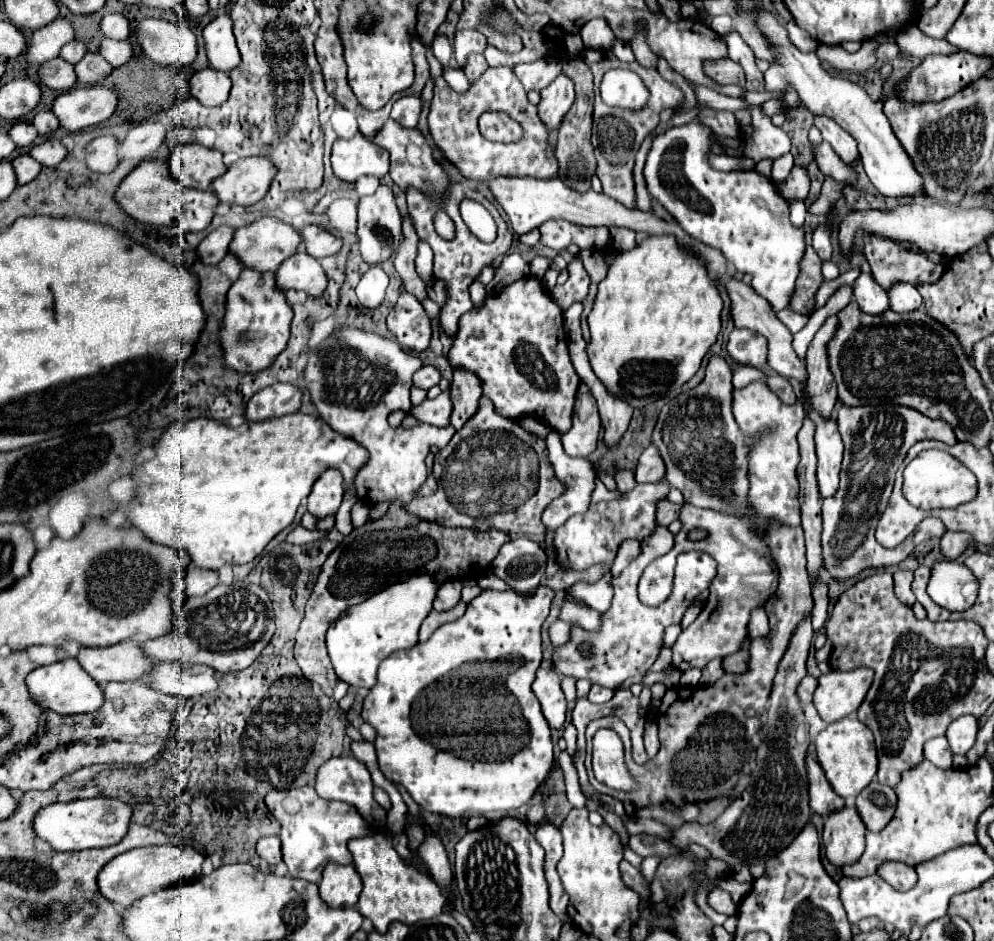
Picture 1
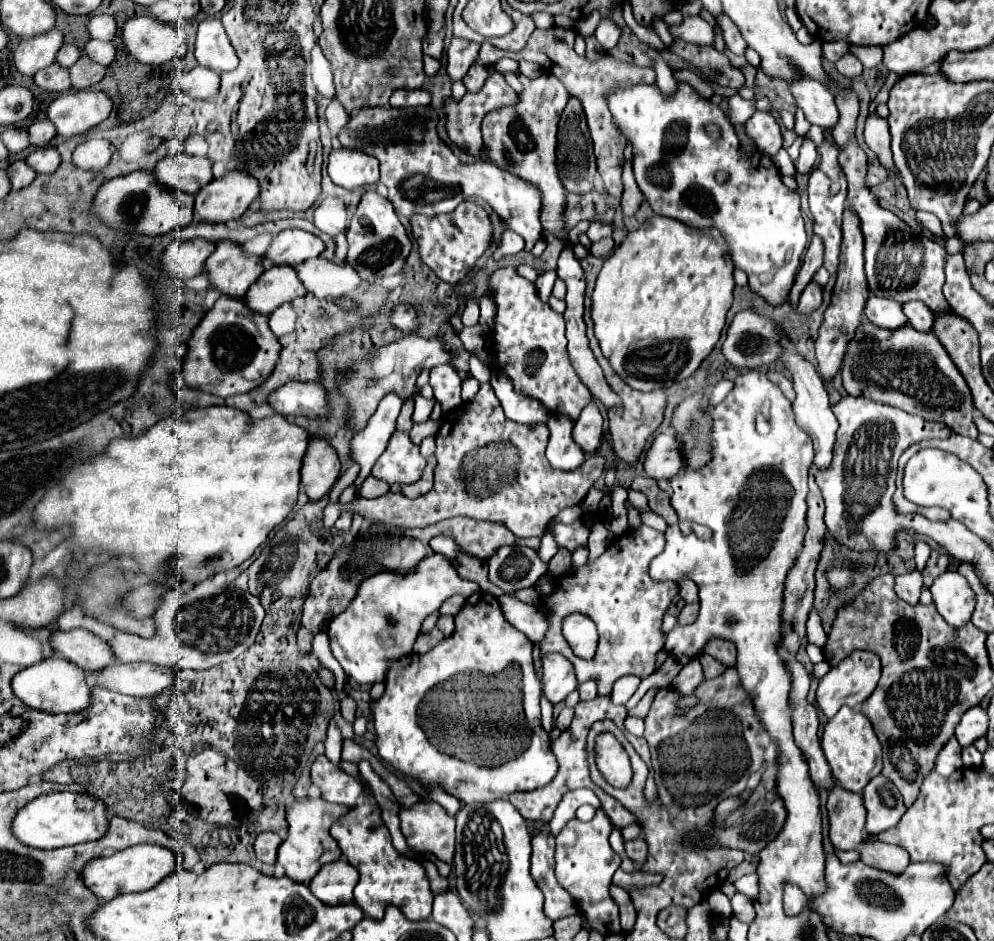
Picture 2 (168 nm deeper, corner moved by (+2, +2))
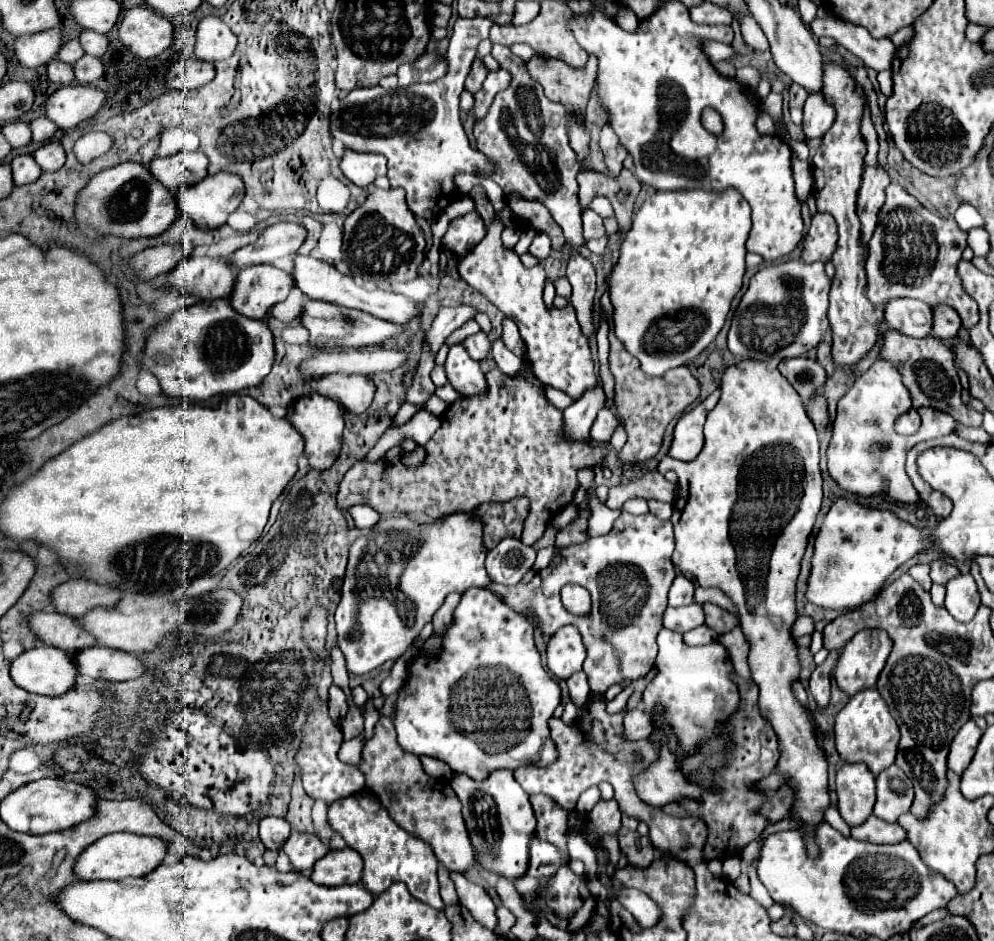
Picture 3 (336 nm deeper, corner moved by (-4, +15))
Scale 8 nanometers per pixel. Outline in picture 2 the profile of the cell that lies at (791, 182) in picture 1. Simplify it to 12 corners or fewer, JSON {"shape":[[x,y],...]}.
{"shape":[[806,138],[794,162],[798,172],[810,172],[816,156],[816,144]]}

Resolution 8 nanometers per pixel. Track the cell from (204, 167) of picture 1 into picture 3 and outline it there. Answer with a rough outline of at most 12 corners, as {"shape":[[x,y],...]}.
{"shape":[[202,151],[156,157],[150,173],[178,193],[208,175]]}

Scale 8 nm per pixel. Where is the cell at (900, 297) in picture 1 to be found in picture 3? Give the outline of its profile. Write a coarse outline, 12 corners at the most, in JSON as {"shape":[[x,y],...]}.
{"shape":[[946,305],[932,307],[932,333],[954,339],[962,327],[960,317]]}

